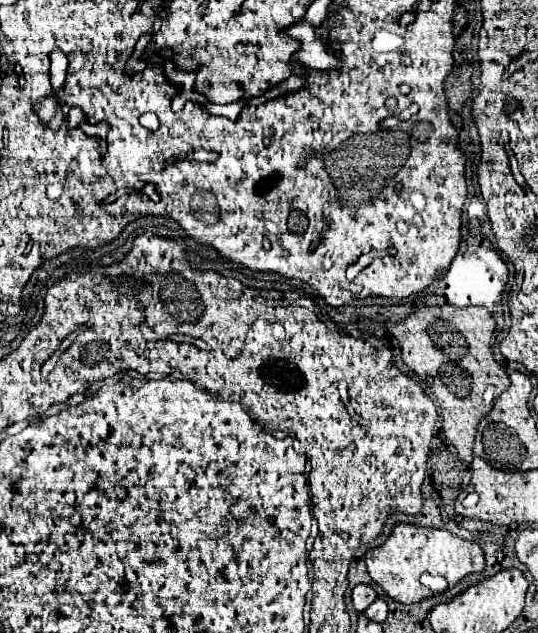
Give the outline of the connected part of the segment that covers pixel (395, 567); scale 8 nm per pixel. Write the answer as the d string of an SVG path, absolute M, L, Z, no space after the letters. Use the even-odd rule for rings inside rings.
M397 522L385 544L365 552L365 564L373 582L377 582L387 592L387 596L397 602L413 604L427 598L425 586L419 582L421 572L441 574L447 578L449 586L455 586L463 576L481 572L485 566L485 558L477 542L463 540L441 528L423 528L407 522Z

